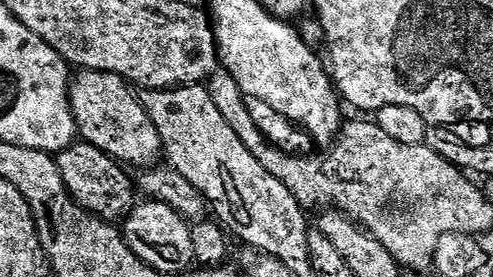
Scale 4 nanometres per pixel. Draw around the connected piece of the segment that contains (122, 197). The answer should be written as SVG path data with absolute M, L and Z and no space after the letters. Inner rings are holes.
M79 140L74 146L62 150L57 155L57 161L67 190L71 193L71 198L78 206L88 210L90 214L108 220L123 220L135 209L137 205L136 183L126 174L128 171L115 159L105 152L101 152L101 148L90 146L87 142Z

